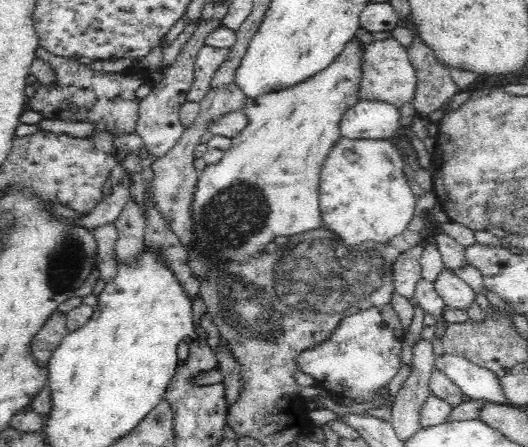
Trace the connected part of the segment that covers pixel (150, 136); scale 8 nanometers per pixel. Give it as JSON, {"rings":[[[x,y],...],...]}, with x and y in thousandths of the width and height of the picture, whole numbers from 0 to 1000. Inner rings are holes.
{"rings":[[[381,43],[371,69],[364,74],[364,83],[348,96],[331,136],[314,157],[309,179],[288,197],[288,204],[273,221],[267,221],[256,293],[271,311],[280,365],[318,342],[318,336],[333,324],[333,318],[348,298],[350,284],[339,268],[337,244],[354,226],[356,201],[366,190],[371,123],[386,105],[390,83],[419,58],[422,58],[422,49],[417,43]]]}

